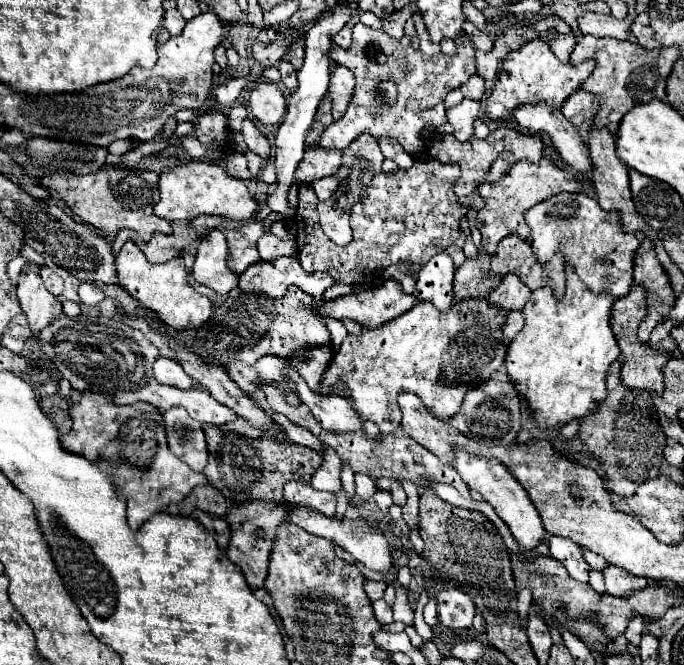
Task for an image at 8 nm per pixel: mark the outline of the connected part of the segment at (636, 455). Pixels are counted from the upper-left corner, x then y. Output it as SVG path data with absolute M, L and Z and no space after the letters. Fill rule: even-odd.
M615 361L609 369L607 389L607 399L601 401L593 413L581 419L579 437L585 441L587 451L603 461L609 479L607 489L619 493L621 497L629 497L635 493L637 485L659 475L659 469L665 461L663 445L667 435L659 425L651 393L643 389L631 389L621 383L621 361ZM615 409L619 409L619 417L615 417Z

